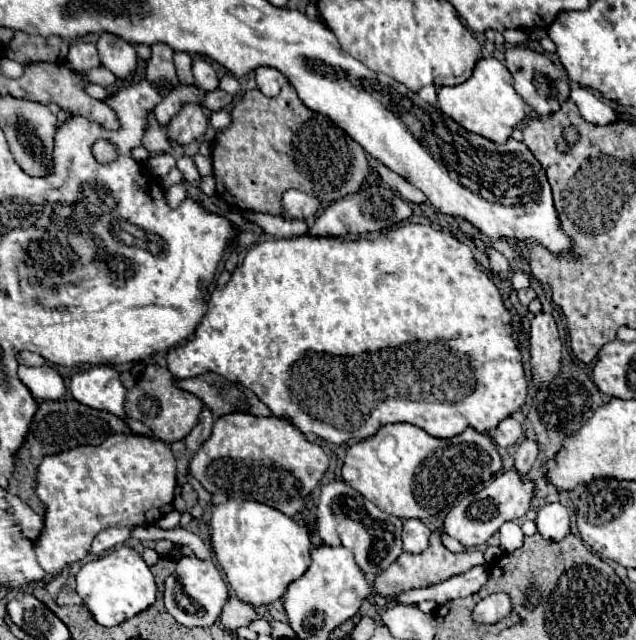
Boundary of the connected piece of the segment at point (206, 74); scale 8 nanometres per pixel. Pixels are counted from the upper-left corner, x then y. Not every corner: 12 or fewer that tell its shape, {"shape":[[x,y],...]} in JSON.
{"shape":[[194,58],[192,72],[198,88],[218,88],[216,72],[206,60]]}

